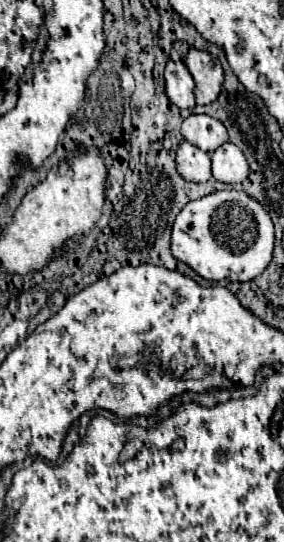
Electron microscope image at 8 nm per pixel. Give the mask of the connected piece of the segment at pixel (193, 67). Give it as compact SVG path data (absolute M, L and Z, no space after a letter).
M190 49L186 55L186 67L196 83L196 103L208 105L212 103L224 85L224 69L222 65L208 53L200 49Z

